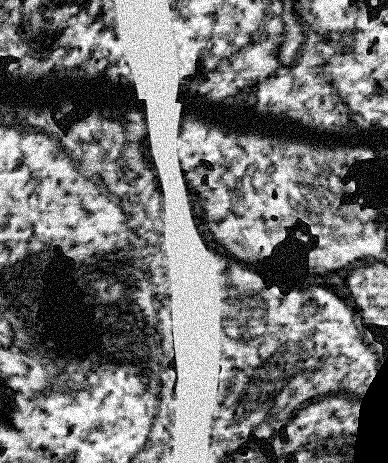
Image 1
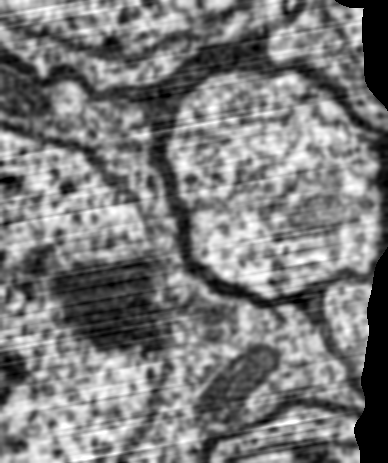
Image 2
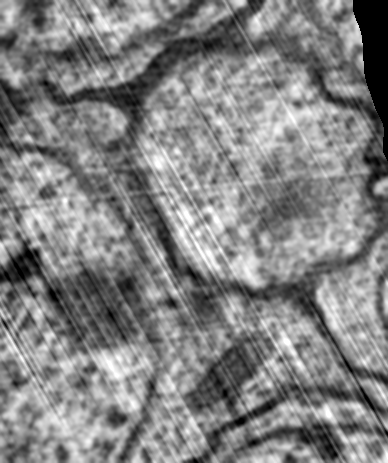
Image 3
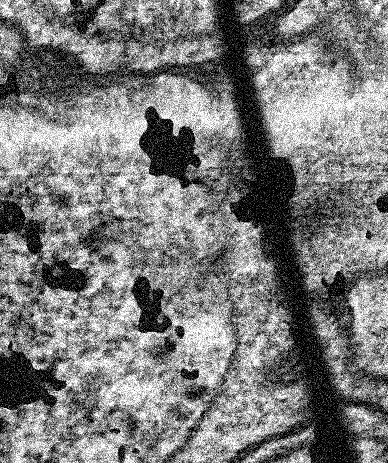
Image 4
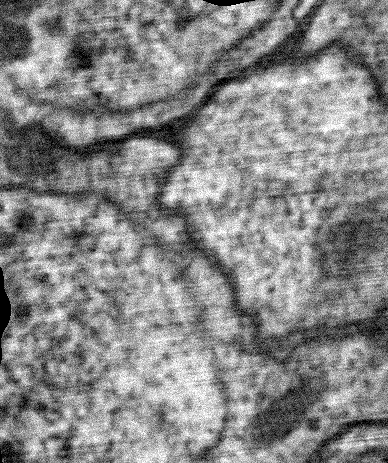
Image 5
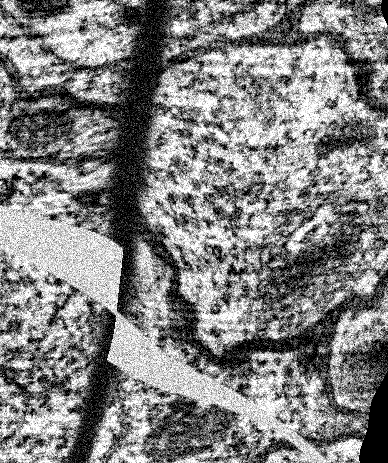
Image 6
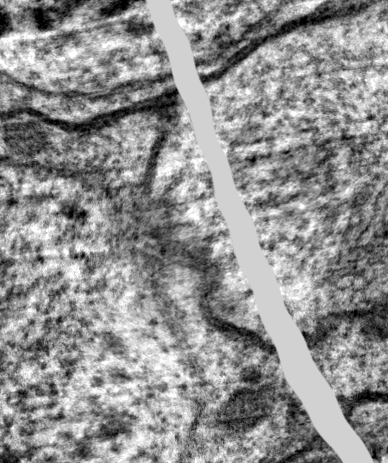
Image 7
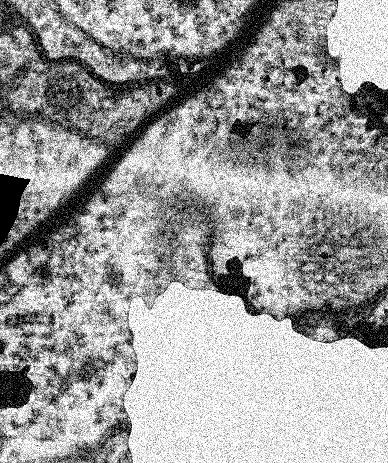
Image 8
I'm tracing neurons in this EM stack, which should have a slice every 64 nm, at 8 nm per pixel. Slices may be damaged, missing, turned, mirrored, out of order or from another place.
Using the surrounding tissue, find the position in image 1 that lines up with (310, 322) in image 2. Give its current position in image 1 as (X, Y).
(340, 311)

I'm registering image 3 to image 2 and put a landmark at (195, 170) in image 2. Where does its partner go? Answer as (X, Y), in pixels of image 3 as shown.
(174, 164)

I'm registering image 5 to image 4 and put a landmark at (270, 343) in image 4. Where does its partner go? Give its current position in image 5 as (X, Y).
(261, 396)

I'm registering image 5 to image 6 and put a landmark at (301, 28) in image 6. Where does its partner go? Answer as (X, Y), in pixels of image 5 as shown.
(312, 39)

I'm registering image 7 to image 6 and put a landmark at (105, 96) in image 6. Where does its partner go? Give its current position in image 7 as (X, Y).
(59, 113)

